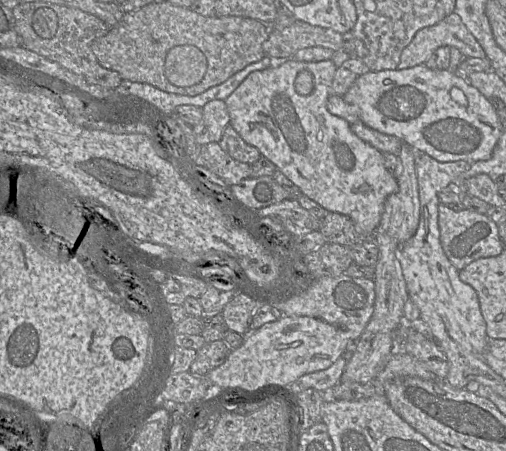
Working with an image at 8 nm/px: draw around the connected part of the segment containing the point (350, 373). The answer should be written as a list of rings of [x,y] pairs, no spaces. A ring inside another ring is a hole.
[[[403,144],[397,156],[399,161],[392,174],[398,182],[398,190],[386,199],[380,223],[371,237],[379,249],[373,278],[374,310],[360,338],[349,348],[349,360],[341,377],[343,382],[375,382],[389,357],[398,350],[395,331],[404,322],[404,305],[410,299],[398,259],[398,249],[416,233],[420,220],[420,201],[416,175],[417,152]]]

